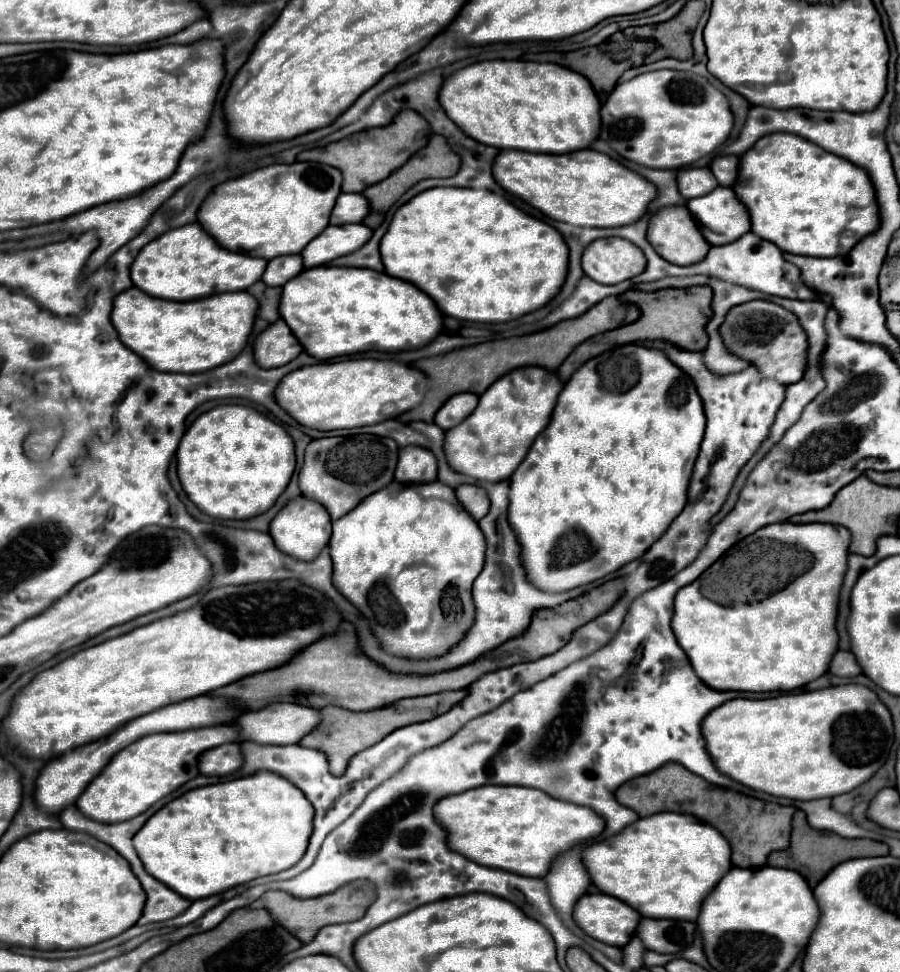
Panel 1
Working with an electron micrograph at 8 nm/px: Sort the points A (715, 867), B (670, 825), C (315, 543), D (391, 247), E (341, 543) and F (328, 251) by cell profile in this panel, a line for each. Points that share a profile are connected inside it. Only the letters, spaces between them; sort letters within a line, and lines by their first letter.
A B
C
D
E
F

